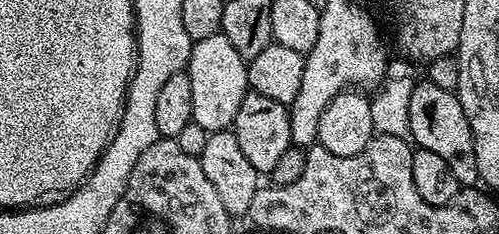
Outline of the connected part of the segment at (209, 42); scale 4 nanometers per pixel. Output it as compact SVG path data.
M224 35L194 40L191 44L191 56L186 65L186 73L193 85L193 121L201 125L208 133L226 131L237 117L237 109L241 109L241 101L248 93L247 63L229 45Z

